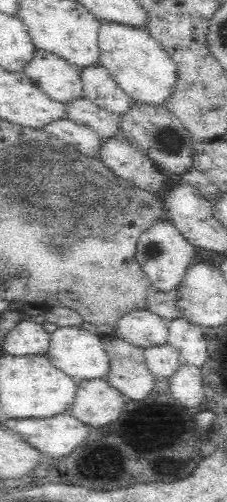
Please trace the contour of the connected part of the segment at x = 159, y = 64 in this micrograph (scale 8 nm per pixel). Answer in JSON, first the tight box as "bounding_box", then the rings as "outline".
{"bounding_box":[97,20,176,104],"outline":[[[99,20],[97,45],[100,52],[99,65],[107,69],[111,79],[132,101],[165,104],[167,95],[172,93],[176,83],[176,66],[159,43],[151,38],[143,27]]]}

